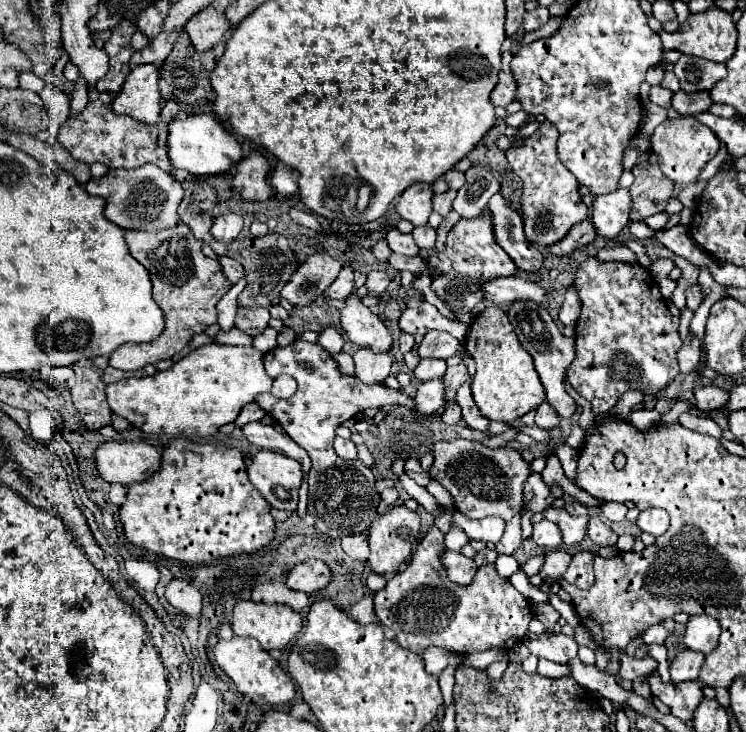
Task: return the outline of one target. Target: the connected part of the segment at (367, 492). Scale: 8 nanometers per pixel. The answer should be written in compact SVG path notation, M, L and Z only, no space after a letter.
M295 340L289 346L273 348L271 352L265 354L263 360L265 370L271 378L289 374L299 384L299 390L289 400L279 400L273 394L259 394L255 402L269 416L273 416L281 424L281 428L301 448L307 450L311 458L307 510L315 518L315 528L329 538L343 538L355 532L369 530L369 526L377 518L377 506L379 506L379 492L375 488L375 478L371 468L363 472L365 466L361 464L361 460L351 462L335 454L333 450L335 428L368 408L381 409L397 404L413 408L415 406L413 398L405 392L391 390L385 384L367 385L357 376L341 374L331 354L319 344Z

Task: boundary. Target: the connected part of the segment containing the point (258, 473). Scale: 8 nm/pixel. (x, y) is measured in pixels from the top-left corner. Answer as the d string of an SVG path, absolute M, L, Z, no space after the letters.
M259 450L249 468L249 480L263 498L277 510L297 510L297 492L301 484L301 464L281 452Z

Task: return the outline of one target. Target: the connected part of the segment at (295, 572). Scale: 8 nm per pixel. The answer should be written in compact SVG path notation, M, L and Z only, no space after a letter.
M305 560L297 566L293 566L293 570L289 572L285 584L291 590L301 590L301 592L317 592L321 588L325 588L331 580L331 570L327 568L325 562L321 560Z

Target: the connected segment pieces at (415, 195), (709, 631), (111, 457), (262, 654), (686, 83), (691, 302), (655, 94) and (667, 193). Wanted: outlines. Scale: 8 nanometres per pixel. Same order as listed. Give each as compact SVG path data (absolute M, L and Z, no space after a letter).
M417 182L417 184L411 184L395 202L395 208L397 212L401 214L401 218L413 222L415 226L419 224L427 224L431 212L433 212L433 206L431 206L431 200L433 200L433 190L431 190L431 184L427 182Z
M695 614L685 624L683 642L689 648L707 654L707 650L713 650L713 646L717 646L719 634L721 634L721 626L719 626L719 622L713 616Z
M107 440L95 450L95 466L105 482L127 486L139 478L149 478L159 468L161 454L147 442Z
M233 636L231 640L219 640L215 644L215 662L219 668L235 682L237 690L241 694L247 694L255 704L269 704L269 706L279 706L287 704L295 696L295 686L293 680L281 670L279 662L273 660L257 640L253 638L243 638L243 636Z
M681 56L673 66L673 72L685 92L711 90L721 78L725 78L727 68L723 64L715 64L697 56Z
M699 284L687 288L685 290L685 296L687 296L687 308L691 308L691 310L697 310L701 306L703 298L705 298L705 294L703 294L703 290L701 290Z
M651 86L649 100L659 104L659 106L663 106L663 108L667 108L667 110L671 110L671 94L673 94L671 90L665 90L661 86Z
M649 150L643 152L631 172L635 176L635 182L629 188L633 200L633 208L629 212L631 220L645 220L647 216L663 212L673 194L673 182L661 174L657 156Z

